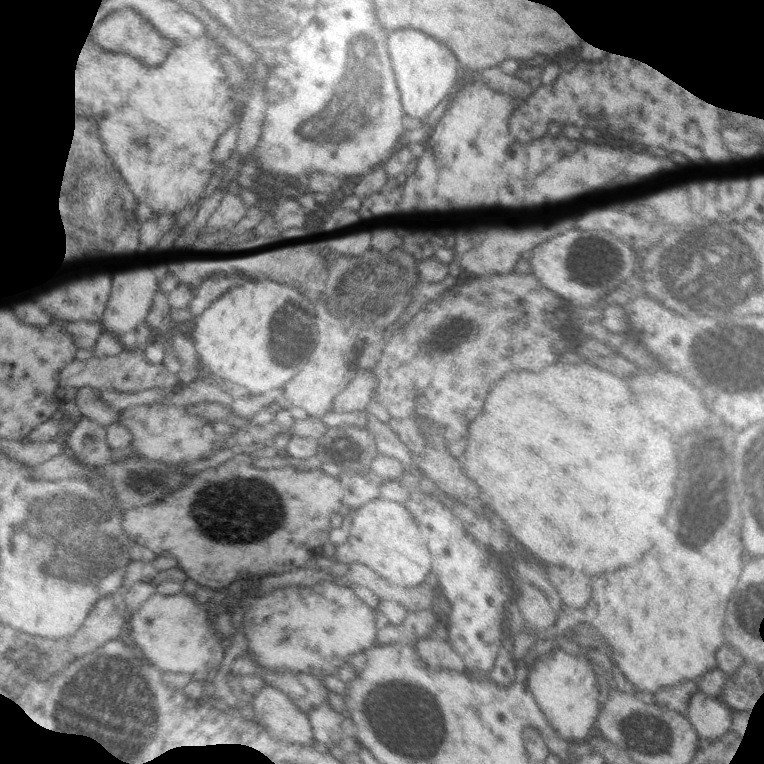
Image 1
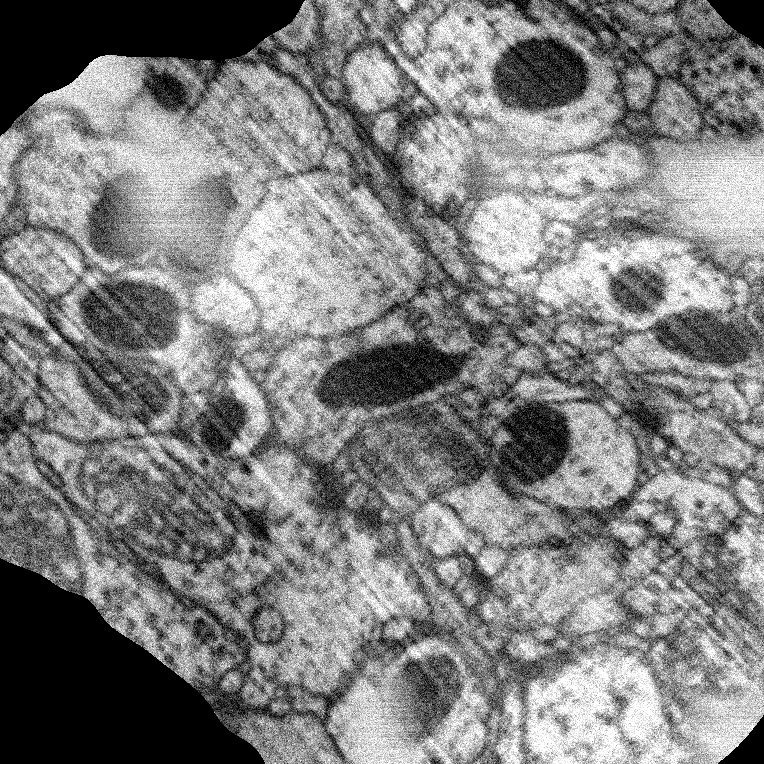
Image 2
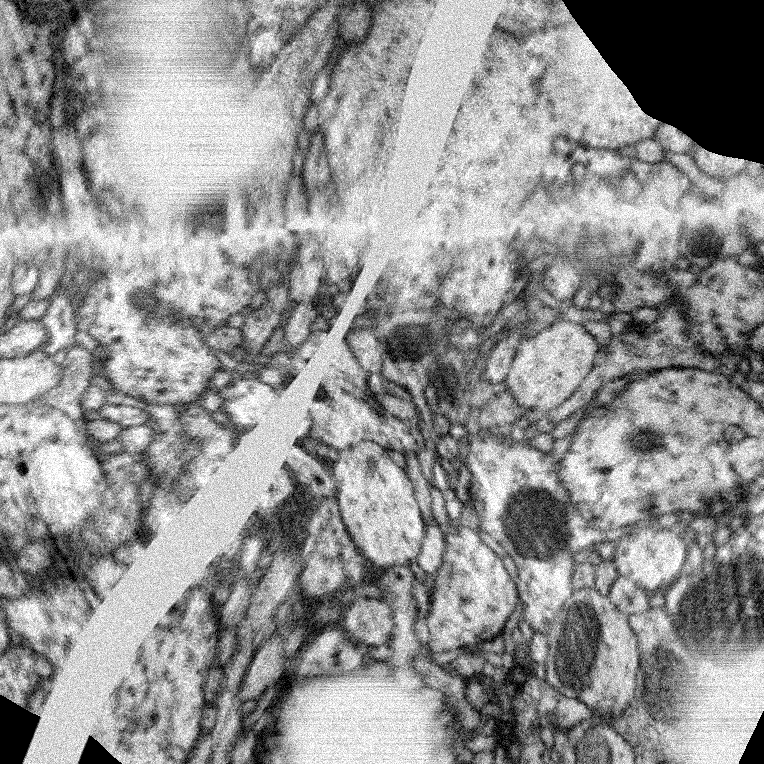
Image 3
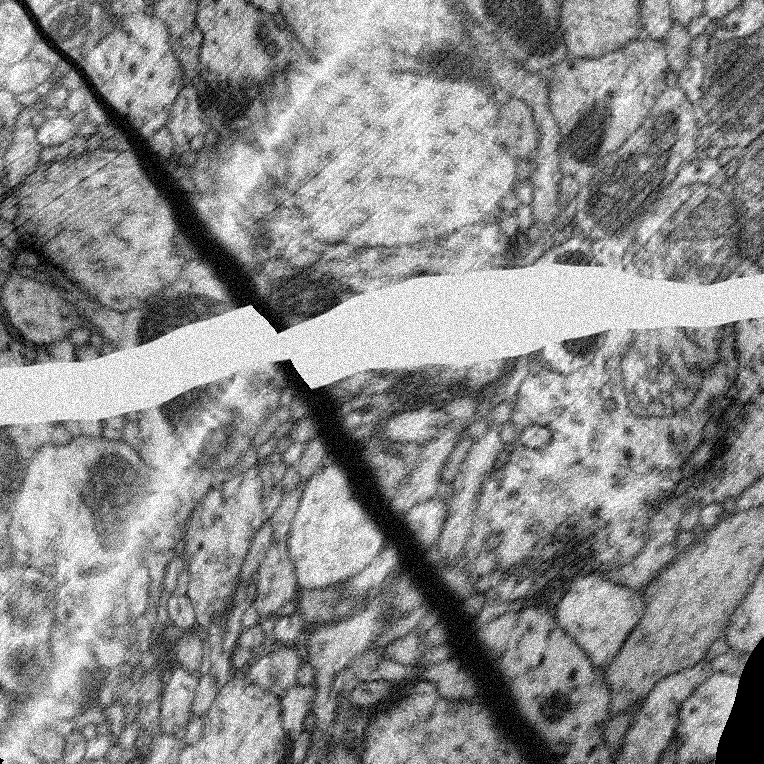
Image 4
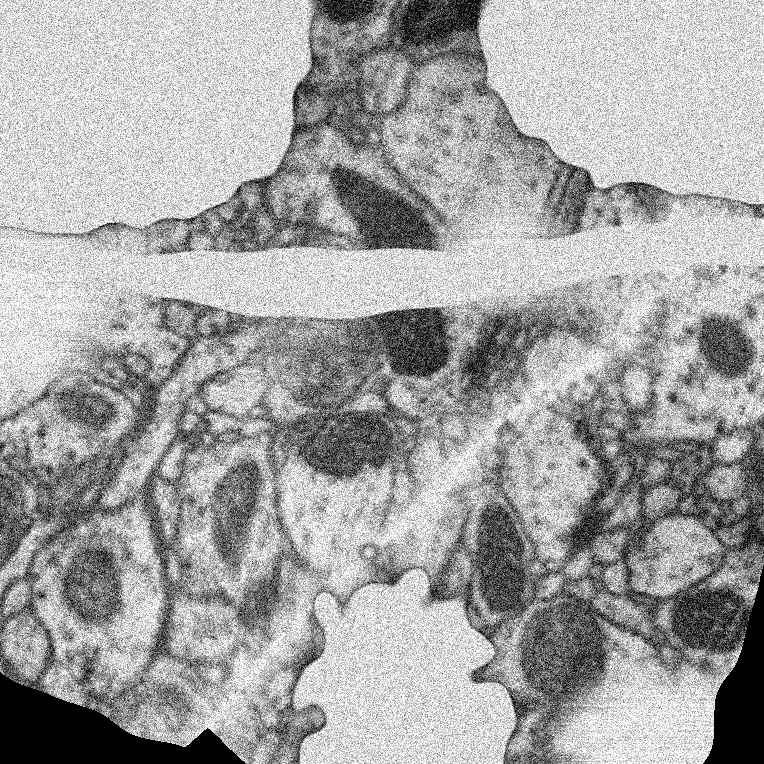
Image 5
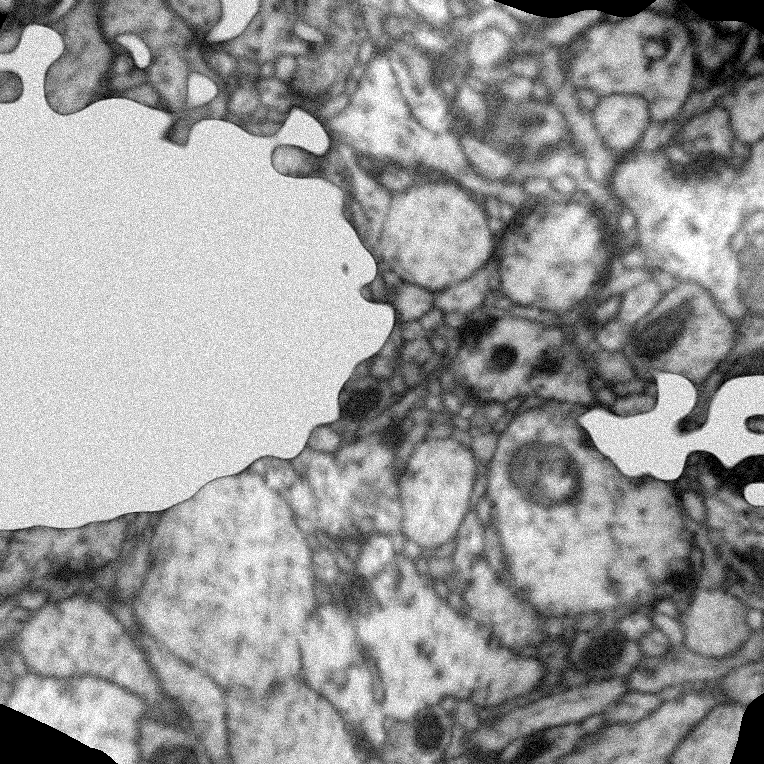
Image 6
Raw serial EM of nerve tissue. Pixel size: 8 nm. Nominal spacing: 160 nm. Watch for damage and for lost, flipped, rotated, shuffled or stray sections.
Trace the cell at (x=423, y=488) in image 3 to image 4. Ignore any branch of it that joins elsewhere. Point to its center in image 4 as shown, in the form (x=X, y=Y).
(x=276, y=587)

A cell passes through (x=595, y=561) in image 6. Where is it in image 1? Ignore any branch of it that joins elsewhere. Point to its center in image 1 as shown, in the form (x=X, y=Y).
(x=306, y=630)

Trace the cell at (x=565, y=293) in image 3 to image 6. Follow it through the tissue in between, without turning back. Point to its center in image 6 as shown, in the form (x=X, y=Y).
(x=378, y=553)

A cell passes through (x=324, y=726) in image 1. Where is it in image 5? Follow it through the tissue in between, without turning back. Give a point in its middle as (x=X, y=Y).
(x=729, y=449)

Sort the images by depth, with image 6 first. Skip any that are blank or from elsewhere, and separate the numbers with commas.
6, 3, 4, 1, 2, 5

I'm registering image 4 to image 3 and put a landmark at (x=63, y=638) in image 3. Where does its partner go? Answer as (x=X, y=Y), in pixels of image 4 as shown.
(x=486, y=754)

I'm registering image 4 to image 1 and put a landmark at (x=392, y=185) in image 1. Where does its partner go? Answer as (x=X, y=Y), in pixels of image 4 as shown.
(x=506, y=576)

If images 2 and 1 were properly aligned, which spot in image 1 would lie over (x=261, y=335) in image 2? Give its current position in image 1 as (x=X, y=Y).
(x=589, y=361)

